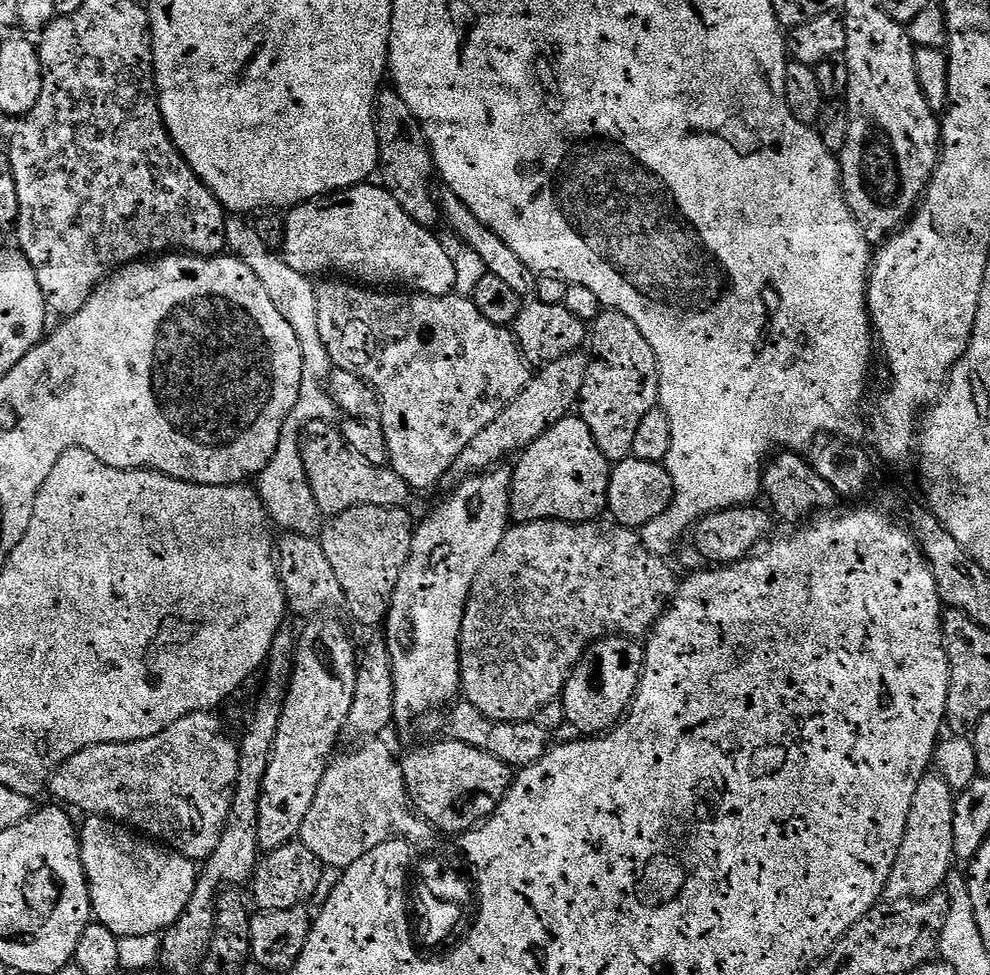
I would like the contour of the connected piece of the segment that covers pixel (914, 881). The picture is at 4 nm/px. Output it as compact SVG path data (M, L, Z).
M936 772L924 775L914 792L906 833L903 835L899 856L893 860L890 877L885 880L883 899L924 900L944 885L954 862L953 824L955 791Z

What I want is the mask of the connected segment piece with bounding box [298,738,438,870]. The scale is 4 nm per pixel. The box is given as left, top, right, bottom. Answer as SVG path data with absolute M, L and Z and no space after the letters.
M380 738L361 743L357 752L337 755L329 764L318 794L300 827L299 843L317 856L329 868L348 868L362 854L370 854L378 846L391 840L406 840L413 846L432 848L438 833L423 820L408 797L400 760Z

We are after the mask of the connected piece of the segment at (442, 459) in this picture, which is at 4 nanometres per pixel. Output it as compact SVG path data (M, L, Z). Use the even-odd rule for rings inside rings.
M340 278L321 279L315 290L322 346L326 346L335 367L358 374L376 391L380 400L378 419L382 434L386 434L389 465L417 493L443 481L458 454L522 394L529 382L530 365L520 352L515 335L507 327L482 318L469 297L373 290Z

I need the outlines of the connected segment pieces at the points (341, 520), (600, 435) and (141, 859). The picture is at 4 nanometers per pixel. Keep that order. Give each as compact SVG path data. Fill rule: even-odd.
M358 506L346 510L340 516L333 516L323 525L318 539L322 550L326 550L326 559L338 578L338 586L342 586L343 603L348 604L348 612L360 624L372 628L383 625L388 618L388 607L392 601L394 590L398 586L398 578L402 574L402 566L406 566L406 558L410 554L414 519L408 508L383 508L382 506Z
M611 310L601 311L597 320L590 324L590 359L586 378L578 401L578 415L590 426L594 442L609 462L629 459L634 446L634 434L642 418L657 407L660 398L658 362L650 342L642 338L642 330L626 318L626 314Z
M88 816L85 821L78 835L95 923L106 926L106 930L119 938L160 934L178 922L190 902L190 894L194 894L197 861L151 839L141 838L105 816Z

